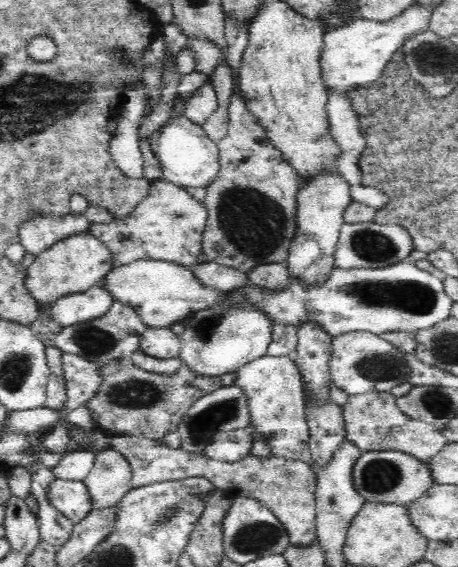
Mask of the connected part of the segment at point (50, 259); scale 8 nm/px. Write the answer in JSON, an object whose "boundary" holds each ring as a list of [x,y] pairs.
{"boundary":[[[78,231],[45,248],[28,267],[26,287],[38,304],[50,303],[58,297],[73,292],[84,292],[97,286],[103,276],[114,267],[112,251],[104,241],[90,231]]]}

